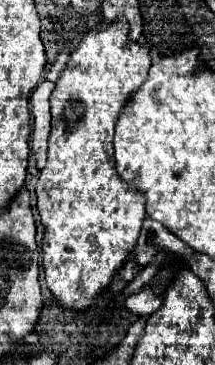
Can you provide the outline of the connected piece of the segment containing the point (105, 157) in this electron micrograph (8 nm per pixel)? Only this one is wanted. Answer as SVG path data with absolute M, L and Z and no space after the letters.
M116 17L110 25L92 27L78 47L70 53L70 59L54 83L50 97L52 105L52 133L48 139L48 163L40 171L36 185L38 213L44 225L42 241L42 265L46 273L46 285L56 295L56 299L76 311L84 311L92 299L102 291L112 275L124 265L130 255L144 221L144 203L146 197L138 189L130 187L116 175L114 165L114 125L122 107L148 77L150 53L146 47L128 39L128 23L124 17Z

